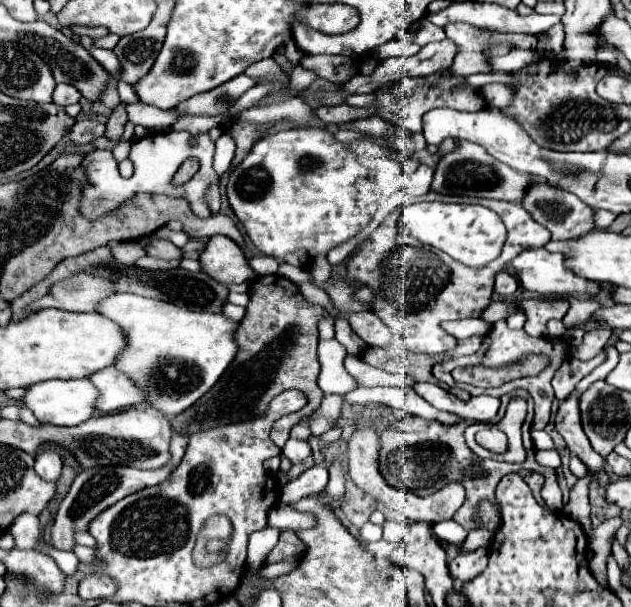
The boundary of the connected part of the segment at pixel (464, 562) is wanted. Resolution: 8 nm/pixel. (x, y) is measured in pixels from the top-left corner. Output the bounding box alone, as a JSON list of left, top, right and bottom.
[450,548,488,588]

